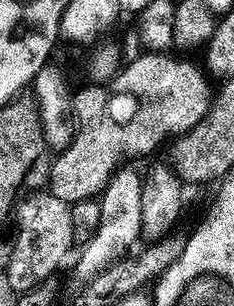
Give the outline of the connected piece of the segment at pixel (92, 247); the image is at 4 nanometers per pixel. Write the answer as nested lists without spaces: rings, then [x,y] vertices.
[[[129,164],[118,168],[109,179],[99,198],[100,218],[95,234],[82,245],[82,252],[75,268],[82,279],[88,280],[110,267],[129,251],[129,246],[142,235],[141,220],[141,180],[142,175],[136,174]]]

